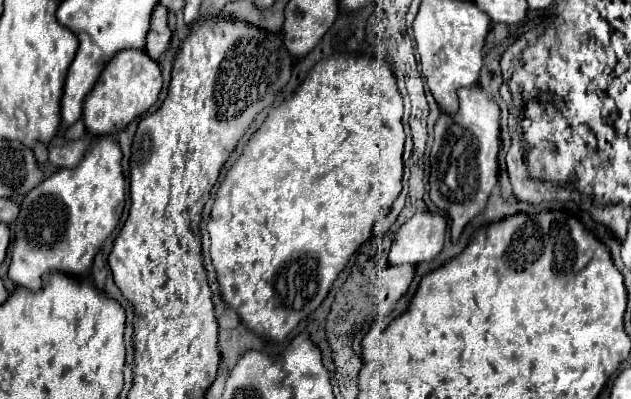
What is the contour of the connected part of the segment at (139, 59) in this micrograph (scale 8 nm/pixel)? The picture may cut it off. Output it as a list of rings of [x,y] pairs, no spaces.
[[[144,50],[118,52],[108,62],[104,72],[100,74],[100,80],[84,100],[86,130],[94,136],[110,136],[124,130],[134,118],[138,118],[142,112],[150,110],[156,104],[160,90],[162,72],[156,60],[152,60]]]

